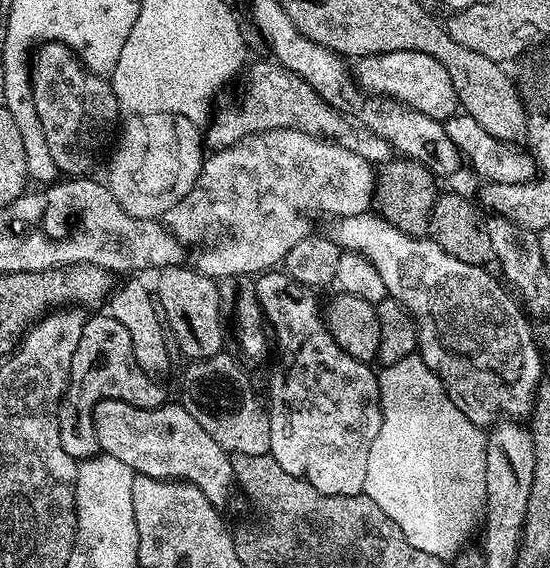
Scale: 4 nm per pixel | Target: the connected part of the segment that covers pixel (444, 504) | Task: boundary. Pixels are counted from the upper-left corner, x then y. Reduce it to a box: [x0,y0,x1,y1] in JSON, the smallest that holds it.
[362,354,496,551]

